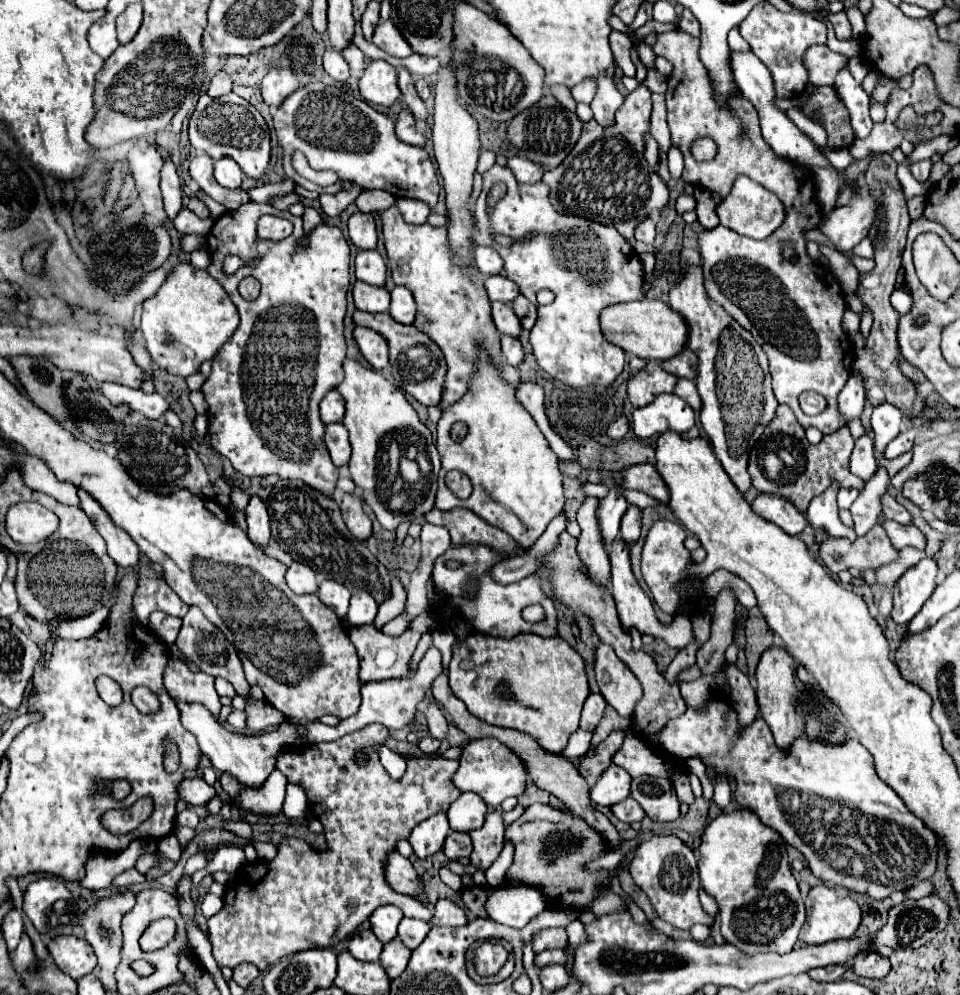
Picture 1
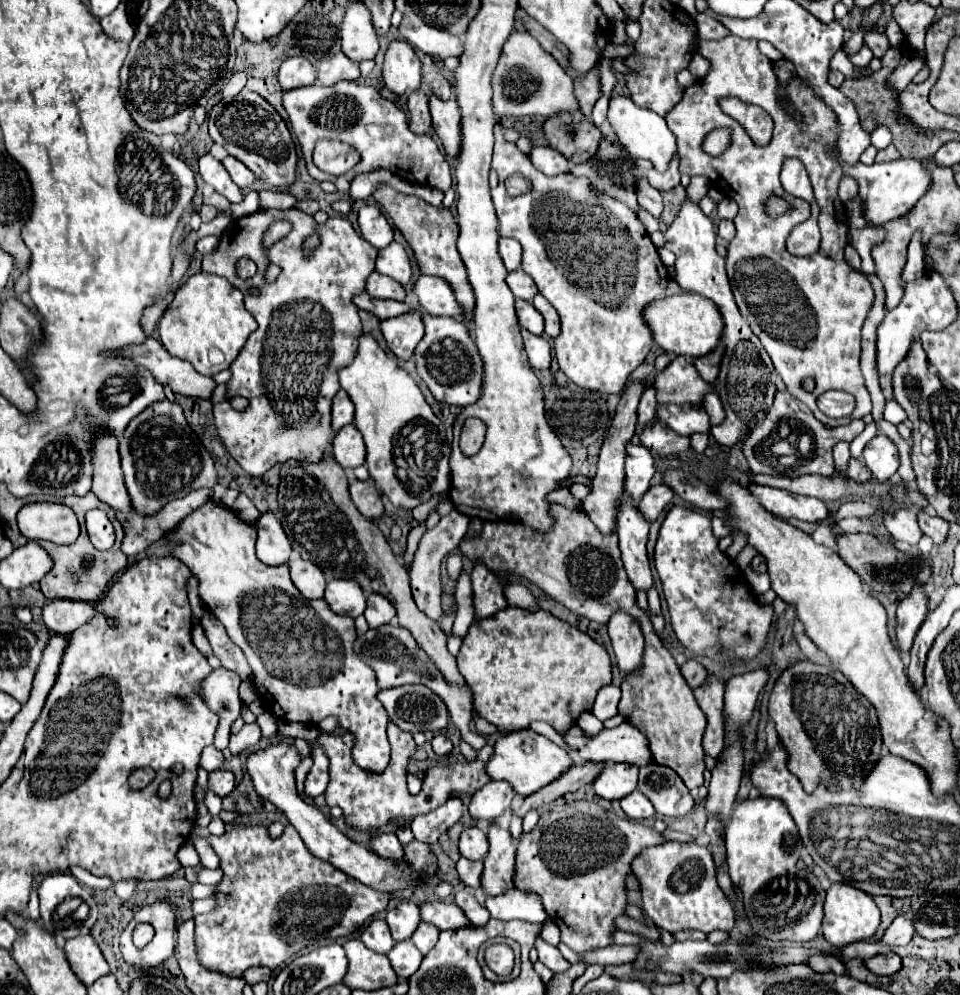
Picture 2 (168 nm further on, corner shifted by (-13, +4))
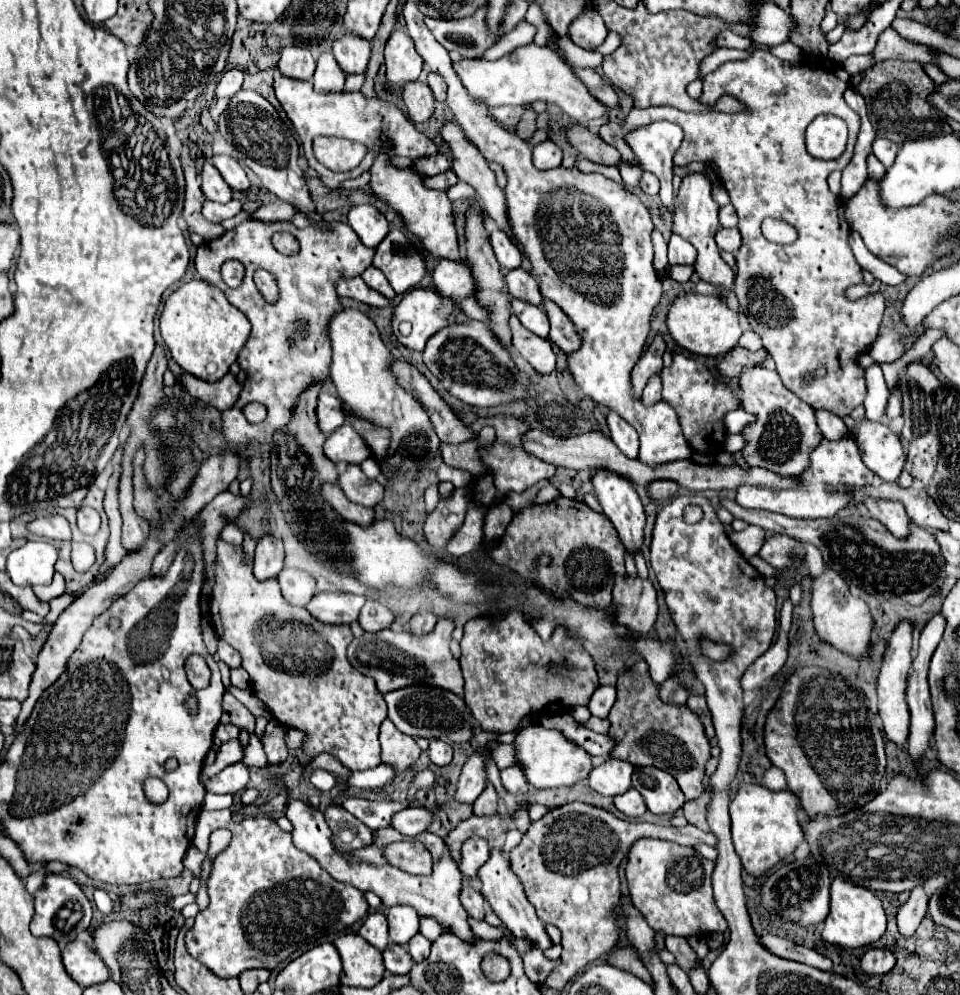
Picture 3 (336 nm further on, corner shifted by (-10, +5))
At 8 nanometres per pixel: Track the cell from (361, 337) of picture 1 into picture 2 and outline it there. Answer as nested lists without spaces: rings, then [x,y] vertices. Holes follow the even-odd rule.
[[[413,308],[407,314],[383,320],[381,332],[395,356],[409,360],[415,352],[415,342],[419,344],[423,338],[423,314],[419,308]]]

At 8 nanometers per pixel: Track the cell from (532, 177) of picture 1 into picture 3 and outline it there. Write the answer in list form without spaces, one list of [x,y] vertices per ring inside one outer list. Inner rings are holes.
[[[544,141],[544,143],[534,147],[532,161],[538,169],[554,169],[562,163],[562,151],[552,141]]]

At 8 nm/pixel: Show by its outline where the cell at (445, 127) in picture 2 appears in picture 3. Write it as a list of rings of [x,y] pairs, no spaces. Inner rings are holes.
[[[446,119],[442,123],[442,129],[440,129],[440,135],[448,147],[448,153],[452,157],[452,171],[458,175],[458,179],[466,181],[468,185],[472,185],[476,189],[476,199],[480,201],[482,209],[510,235],[510,225],[508,225],[508,219],[506,219],[506,201],[504,201],[504,191],[496,185],[496,179],[494,179],[494,173],[490,171],[488,167],[488,161],[482,157],[482,153],[478,153],[478,147],[474,143],[468,141],[468,137],[462,133],[462,127],[452,121],[452,119]]]

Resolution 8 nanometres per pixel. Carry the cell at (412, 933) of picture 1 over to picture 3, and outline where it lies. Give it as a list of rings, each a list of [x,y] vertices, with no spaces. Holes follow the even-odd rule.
[[[418,933],[418,935],[414,935],[414,937],[410,939],[408,951],[410,951],[412,959],[414,959],[416,963],[420,963],[420,961],[424,961],[424,959],[430,955],[430,945],[432,945],[432,943],[430,943],[422,933]]]

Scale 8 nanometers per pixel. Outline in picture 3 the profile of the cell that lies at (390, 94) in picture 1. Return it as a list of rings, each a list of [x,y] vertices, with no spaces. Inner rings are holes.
[[[392,31],[384,49],[384,65],[388,81],[396,85],[404,85],[420,77],[422,57],[416,53],[406,31]]]

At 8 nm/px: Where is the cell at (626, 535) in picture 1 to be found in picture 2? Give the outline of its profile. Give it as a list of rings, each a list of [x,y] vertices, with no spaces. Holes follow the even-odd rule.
[[[653,484],[639,500],[639,510],[645,514],[649,522],[653,522],[661,514],[661,510],[671,502],[671,498],[673,498],[673,490],[669,486]]]

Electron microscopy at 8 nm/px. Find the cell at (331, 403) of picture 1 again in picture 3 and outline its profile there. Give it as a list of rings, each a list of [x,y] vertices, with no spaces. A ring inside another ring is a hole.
[[[326,389],[320,391],[316,415],[318,415],[318,425],[326,435],[330,435],[334,429],[344,425],[344,421],[346,421],[344,403],[338,399],[338,395],[334,395]]]

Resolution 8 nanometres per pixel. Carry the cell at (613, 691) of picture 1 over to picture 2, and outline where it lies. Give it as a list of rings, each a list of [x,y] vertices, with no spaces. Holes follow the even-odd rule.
[[[615,612],[609,618],[607,628],[619,668],[627,674],[633,672],[635,666],[639,666],[643,654],[645,638],[641,632],[641,624],[627,612]]]

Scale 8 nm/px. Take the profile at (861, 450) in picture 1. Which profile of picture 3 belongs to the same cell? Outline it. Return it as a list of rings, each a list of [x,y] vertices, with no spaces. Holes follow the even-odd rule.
[[[850,415],[842,420],[849,429],[858,432],[856,443],[864,465],[880,479],[896,481],[906,461],[900,439],[884,423],[872,423],[868,419],[856,421]]]

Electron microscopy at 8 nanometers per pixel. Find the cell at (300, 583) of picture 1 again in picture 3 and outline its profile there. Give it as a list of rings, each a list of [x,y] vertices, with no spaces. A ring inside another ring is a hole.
[[[284,569],[278,573],[278,583],[282,587],[282,595],[288,603],[304,607],[312,597],[316,589],[316,579],[300,569]]]

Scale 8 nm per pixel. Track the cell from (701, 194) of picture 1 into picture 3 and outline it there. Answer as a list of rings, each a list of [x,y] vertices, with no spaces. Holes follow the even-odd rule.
[[[736,227],[734,229],[718,229],[716,243],[720,249],[734,253],[740,247],[740,231]]]

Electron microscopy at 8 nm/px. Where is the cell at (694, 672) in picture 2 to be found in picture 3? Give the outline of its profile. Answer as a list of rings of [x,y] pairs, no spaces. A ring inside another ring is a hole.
[[[672,675],[670,679],[666,679],[660,687],[660,697],[664,703],[676,703],[676,705],[684,705],[688,699],[688,689],[684,687],[684,683],[680,681],[678,675]]]

